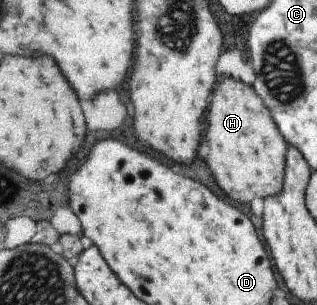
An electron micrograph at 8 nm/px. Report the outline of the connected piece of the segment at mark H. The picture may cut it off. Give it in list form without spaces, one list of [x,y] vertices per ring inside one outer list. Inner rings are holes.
[[[226,78],[222,80],[216,90],[214,90],[214,98],[210,98],[210,114],[205,124],[208,124],[208,132],[206,132],[206,142],[210,146],[210,154],[207,156],[207,165],[213,174],[215,182],[220,186],[226,196],[230,197],[240,204],[249,204],[256,197],[263,200],[270,196],[278,196],[285,186],[286,171],[286,143],[285,135],[282,134],[277,126],[273,114],[266,108],[266,104],[262,102],[262,98],[246,84]]]

